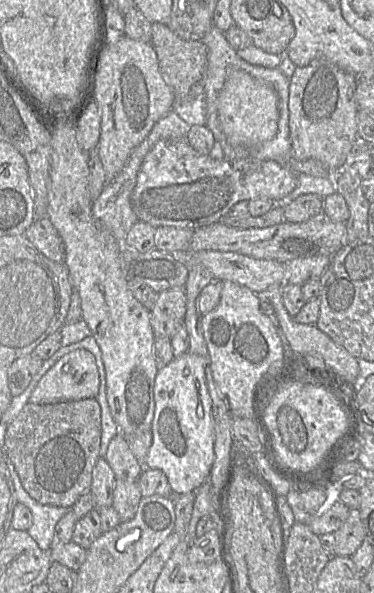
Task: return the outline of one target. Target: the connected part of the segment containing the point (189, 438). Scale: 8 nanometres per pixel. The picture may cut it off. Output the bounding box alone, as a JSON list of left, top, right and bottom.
[145,352,215,495]

